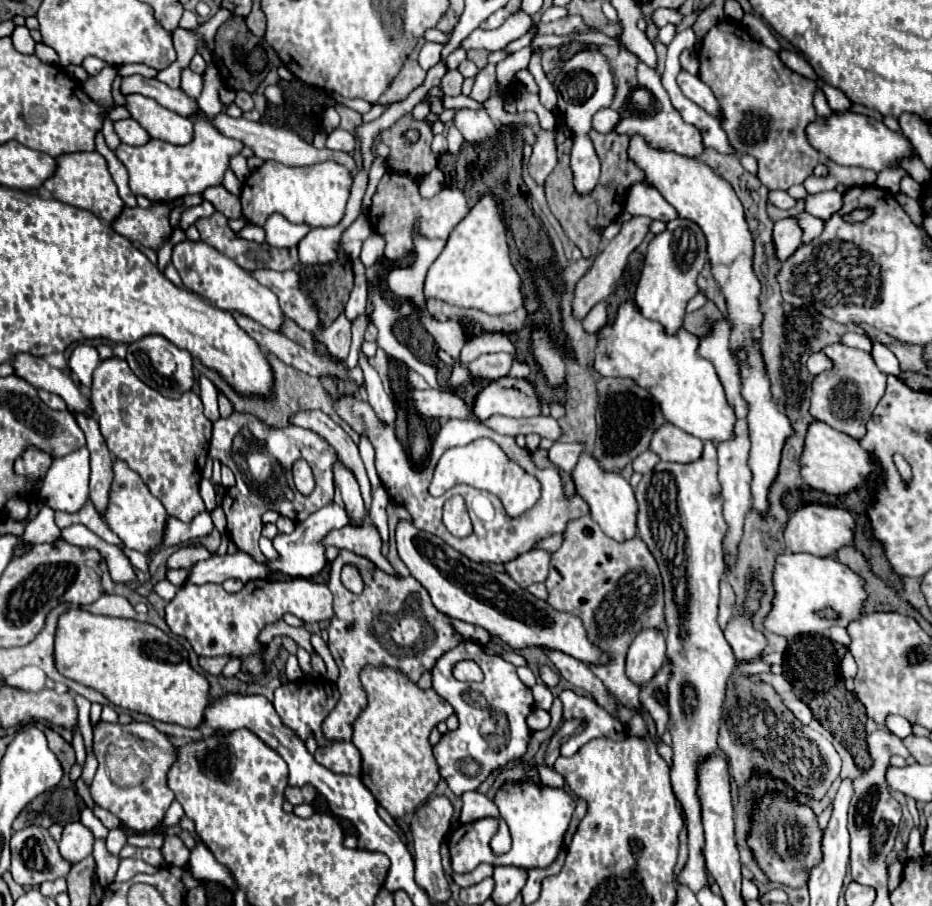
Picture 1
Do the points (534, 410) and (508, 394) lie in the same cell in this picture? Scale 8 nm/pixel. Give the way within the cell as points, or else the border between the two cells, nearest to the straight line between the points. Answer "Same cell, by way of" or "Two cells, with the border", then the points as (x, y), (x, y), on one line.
Same cell, by way of (519, 407)

